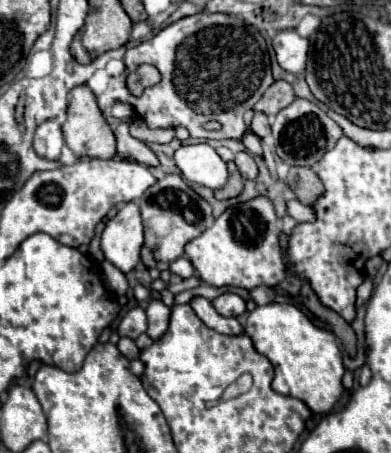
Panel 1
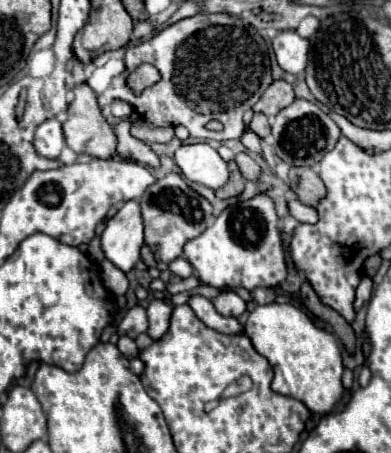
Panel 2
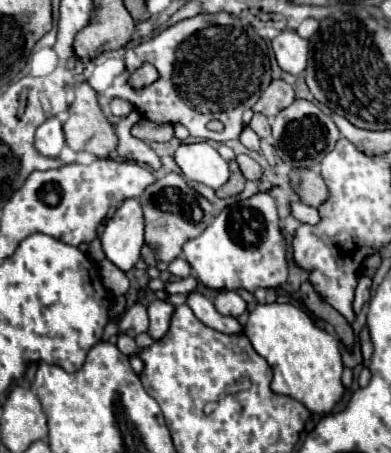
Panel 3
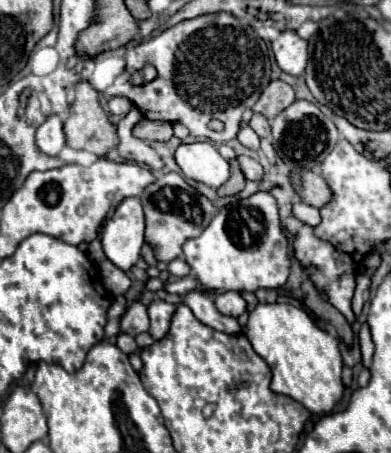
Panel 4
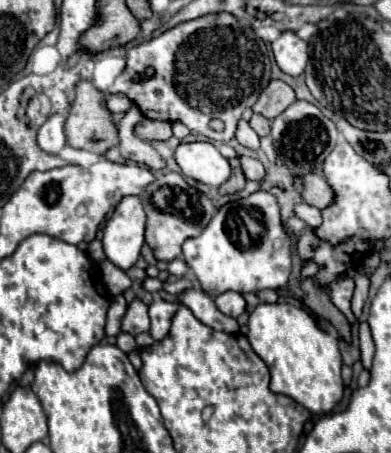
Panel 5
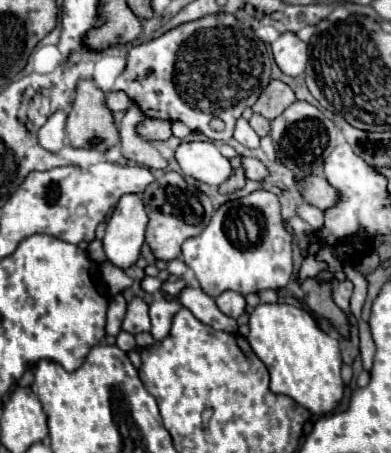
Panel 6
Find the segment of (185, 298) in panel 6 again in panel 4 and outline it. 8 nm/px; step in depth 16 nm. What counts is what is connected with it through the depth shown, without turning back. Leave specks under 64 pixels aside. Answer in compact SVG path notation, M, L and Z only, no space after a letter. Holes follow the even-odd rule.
M198 290L188 292L188 294L184 296L184 304L194 312L194 316L196 316L202 324L206 324L206 326L210 326L210 328L214 328L214 330L218 330L218 332L238 334L238 332L242 330L242 326L238 324L236 318L220 314L220 312L216 310L216 306L214 306L214 300L208 298L206 294L198 292Z

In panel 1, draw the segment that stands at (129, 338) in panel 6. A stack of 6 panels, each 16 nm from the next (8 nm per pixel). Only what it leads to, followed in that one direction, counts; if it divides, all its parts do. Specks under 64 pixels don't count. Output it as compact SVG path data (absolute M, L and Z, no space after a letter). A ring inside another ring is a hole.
M120 338L118 350L120 350L128 360L138 360L138 356L140 356L140 350L136 348L134 340L128 340L128 338Z

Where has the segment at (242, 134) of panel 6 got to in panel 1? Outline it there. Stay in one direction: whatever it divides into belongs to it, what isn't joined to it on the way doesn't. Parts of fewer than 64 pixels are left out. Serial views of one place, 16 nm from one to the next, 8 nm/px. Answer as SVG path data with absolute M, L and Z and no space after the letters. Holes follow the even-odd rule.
M246 134L246 136L242 138L242 144L246 146L246 150L248 150L248 152L252 152L252 154L256 154L256 156L262 156L260 138L258 138L256 134Z

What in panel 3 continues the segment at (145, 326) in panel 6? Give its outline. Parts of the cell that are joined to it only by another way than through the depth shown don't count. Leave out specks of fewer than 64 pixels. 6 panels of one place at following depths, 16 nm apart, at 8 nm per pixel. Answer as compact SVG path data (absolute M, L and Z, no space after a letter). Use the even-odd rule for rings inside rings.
M134 304L132 308L128 308L118 322L118 332L128 334L132 338L136 338L146 330L148 330L148 314L142 304Z

